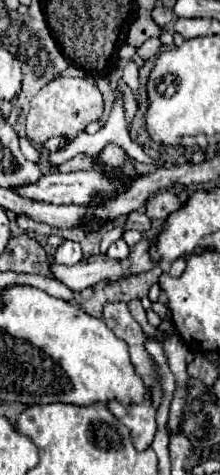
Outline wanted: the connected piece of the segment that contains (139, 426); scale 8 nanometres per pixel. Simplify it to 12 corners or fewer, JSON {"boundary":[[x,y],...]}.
{"boundary":[[109,402],[113,416],[129,428],[133,446],[147,450],[157,432],[155,408]]}

